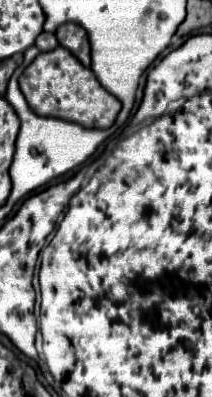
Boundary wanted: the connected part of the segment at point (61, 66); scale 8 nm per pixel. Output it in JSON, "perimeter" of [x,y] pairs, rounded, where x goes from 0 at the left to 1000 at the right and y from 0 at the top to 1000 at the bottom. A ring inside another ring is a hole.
{"perimeter":[[[274,116],[264,126],[198,131],[94,191],[94,222],[142,272],[189,292],[274,292],[330,307],[434,322],[519,322],[566,282],[566,257],[500,232],[453,202],[443,181],[387,166],[330,126]]]}

